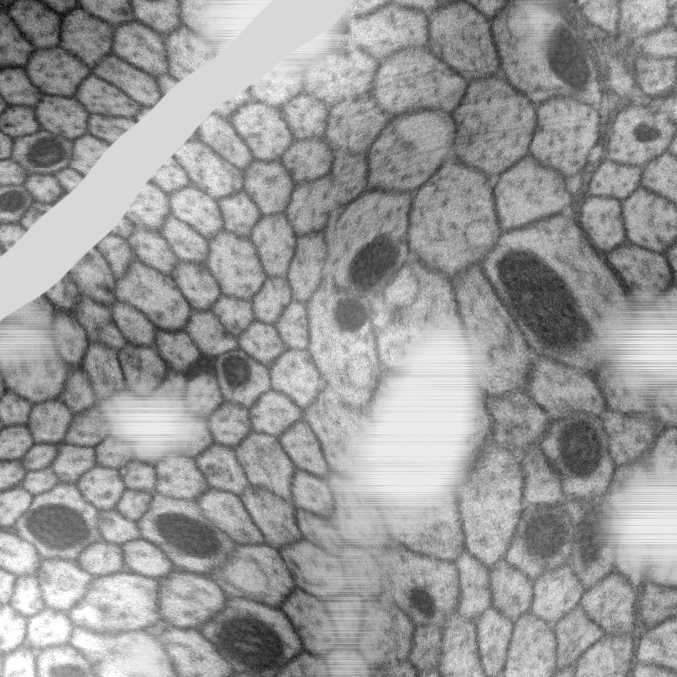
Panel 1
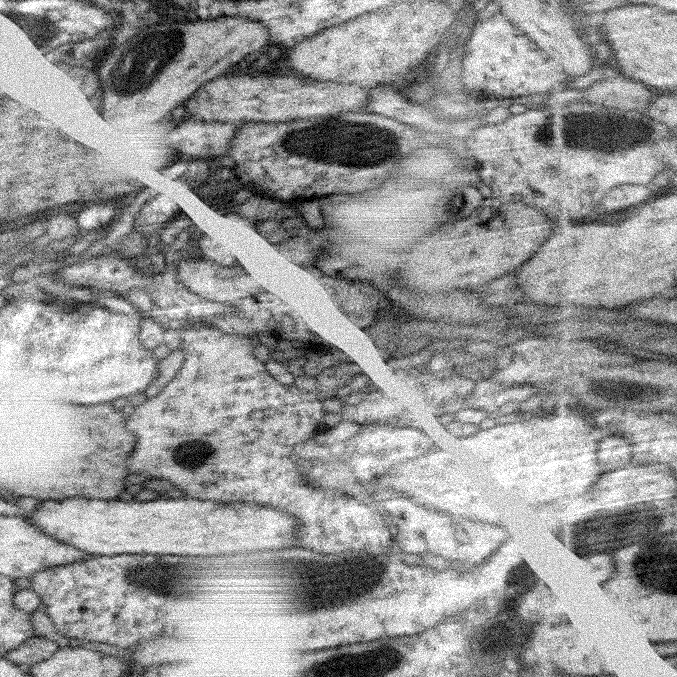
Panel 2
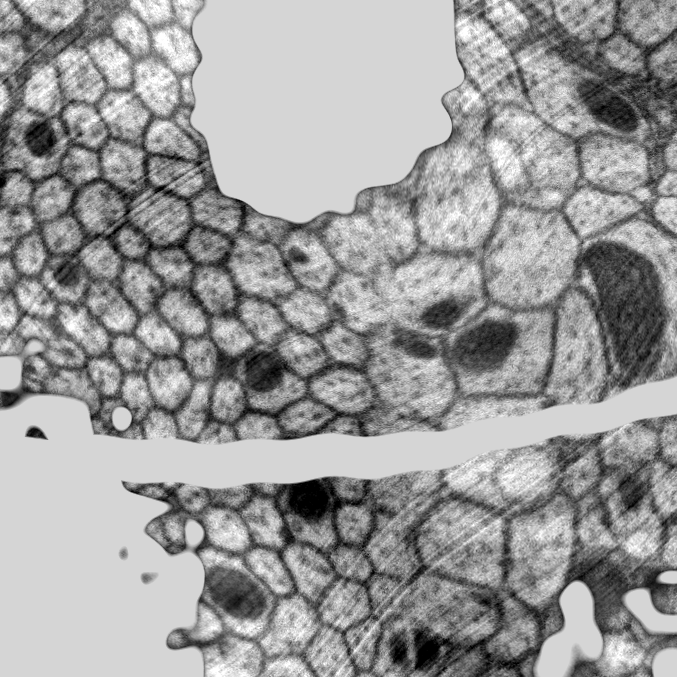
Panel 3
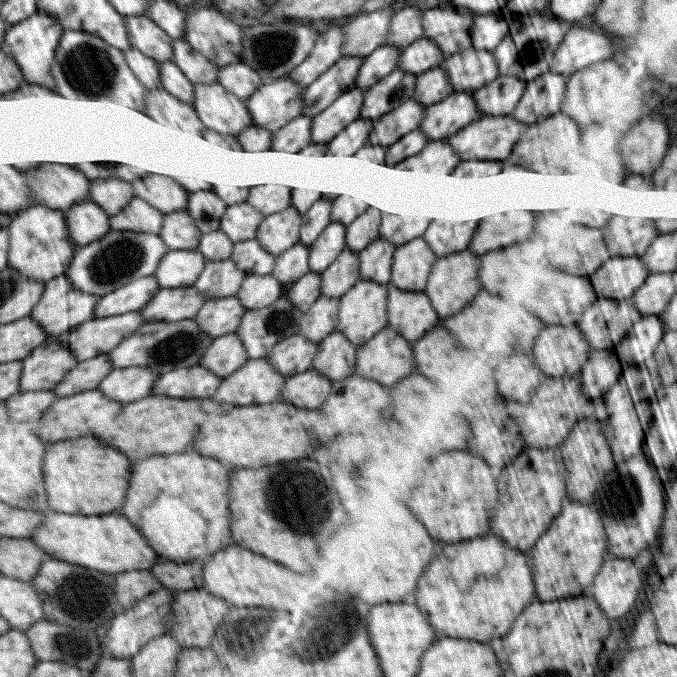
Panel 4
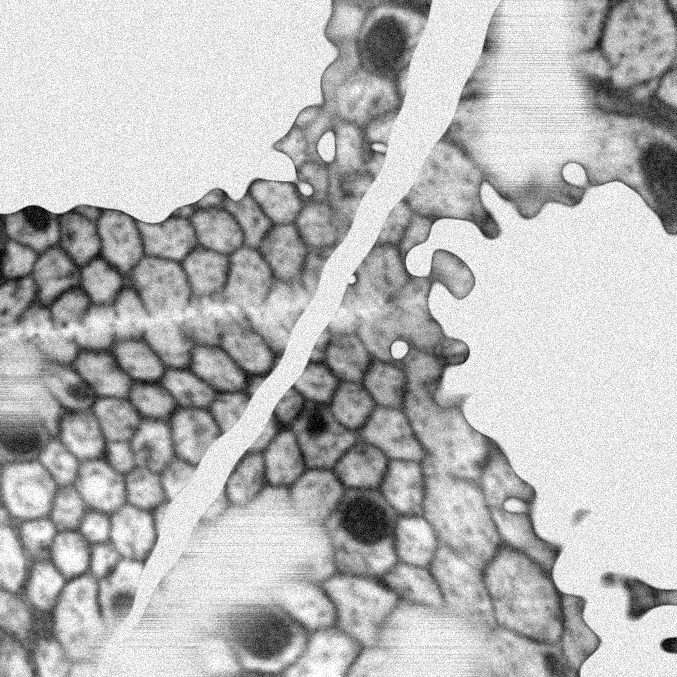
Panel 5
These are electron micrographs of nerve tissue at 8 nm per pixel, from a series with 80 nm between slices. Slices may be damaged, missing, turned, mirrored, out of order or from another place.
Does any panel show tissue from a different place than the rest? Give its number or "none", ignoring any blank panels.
2

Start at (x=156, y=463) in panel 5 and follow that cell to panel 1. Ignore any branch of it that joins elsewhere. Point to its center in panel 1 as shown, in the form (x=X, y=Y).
(x=103, y=369)

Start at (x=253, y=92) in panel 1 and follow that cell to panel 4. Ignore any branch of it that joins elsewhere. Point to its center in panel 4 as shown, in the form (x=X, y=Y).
(x=563, y=349)

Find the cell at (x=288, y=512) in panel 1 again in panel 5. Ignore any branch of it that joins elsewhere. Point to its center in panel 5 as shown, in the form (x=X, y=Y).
(x=364, y=603)

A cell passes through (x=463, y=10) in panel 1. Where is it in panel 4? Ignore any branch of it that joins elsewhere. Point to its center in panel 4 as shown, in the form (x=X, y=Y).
(x=570, y=554)

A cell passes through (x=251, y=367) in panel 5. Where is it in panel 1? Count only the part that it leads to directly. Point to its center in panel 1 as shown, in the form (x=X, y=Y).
(x=193, y=281)

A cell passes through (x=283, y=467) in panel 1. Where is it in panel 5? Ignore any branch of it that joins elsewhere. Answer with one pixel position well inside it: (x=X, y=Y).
(x=362, y=527)

